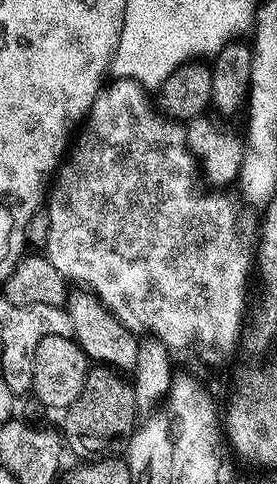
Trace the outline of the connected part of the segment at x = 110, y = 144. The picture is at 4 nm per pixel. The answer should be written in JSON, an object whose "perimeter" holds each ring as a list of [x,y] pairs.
{"perimeter":[[[112,79],[101,88],[100,94],[94,99],[74,142],[57,168],[52,181],[54,185],[52,187],[51,184],[46,197],[48,221],[46,217],[45,239],[42,246],[44,256],[67,282],[81,283],[90,290],[87,292],[93,293],[96,301],[102,304],[129,334],[153,333],[151,336],[157,342],[172,351],[173,349],[184,351],[184,343],[190,343],[192,346],[198,344],[202,347],[225,347],[236,340],[237,329],[241,326],[242,305],[244,305],[242,301],[247,300],[242,297],[250,297],[248,276],[254,273],[254,246],[257,244],[258,237],[253,230],[251,233],[250,230],[244,229],[243,223],[240,222],[240,209],[224,194],[227,192],[207,193],[204,189],[196,189],[198,162],[192,155],[185,126],[179,120],[164,113],[160,114],[152,106],[151,99],[144,93],[147,93],[145,86],[136,81]]]}

